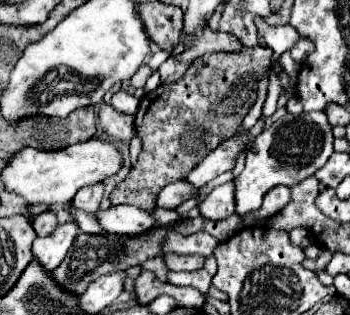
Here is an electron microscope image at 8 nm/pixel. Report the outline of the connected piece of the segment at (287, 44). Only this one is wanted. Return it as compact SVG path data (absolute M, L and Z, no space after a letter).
M259 16L254 18L254 23L255 26L257 26L257 30L259 30L259 34L265 38L265 44L274 52L271 64L271 67L274 67L279 54L285 52L285 50L289 50L289 48L299 40L299 36L297 36L297 32L295 32L291 26L287 26L287 24L285 24L285 26L275 26L275 28L271 28L271 26L267 26L267 22Z

